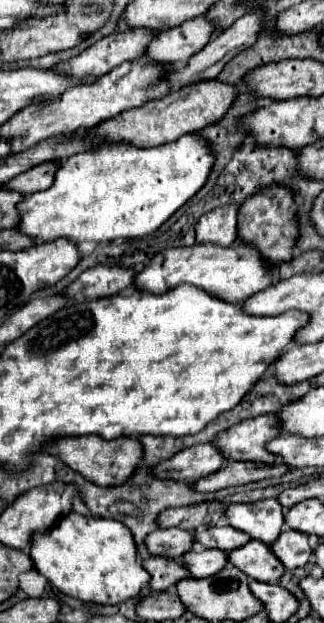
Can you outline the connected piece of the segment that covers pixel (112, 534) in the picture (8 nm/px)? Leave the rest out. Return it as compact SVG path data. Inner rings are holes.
M65 514L53 530L33 534L31 558L39 574L43 574L59 592L95 604L119 604L135 598L149 584L149 572L137 560L137 548L129 528L111 518L87 518L81 514Z

